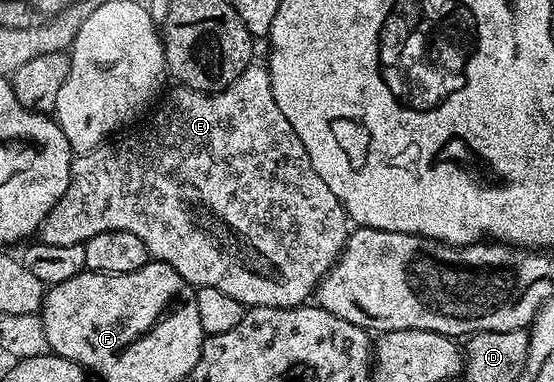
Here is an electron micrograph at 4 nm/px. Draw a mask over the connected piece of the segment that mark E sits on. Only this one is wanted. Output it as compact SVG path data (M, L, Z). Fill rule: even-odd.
M250 63L242 71L240 78L236 78L236 82L229 84L223 92L197 92L191 88L174 86L170 93L165 93L166 101L164 96L161 103L137 127L130 130L135 132L127 131L109 142L103 142L99 148L75 155L70 162L68 190L64 190L64 194L56 202L56 206L52 206L42 223L41 243L72 246L85 244L88 238L104 234L104 230L128 230L128 234L136 234L136 238L140 238L140 242L148 246L151 257L157 263L172 266L172 270L176 270L180 278L198 288L224 290L224 294L255 308L296 308L305 305L309 301L306 299L315 295L318 283L328 274L332 265L337 264L338 256L346 248L346 240L352 231L352 221L336 194L328 190L328 182L324 182L324 178L316 174L312 158L308 158L308 150L304 150L304 142L300 142L296 130L292 130L292 122L288 122L280 106L276 106L276 98L272 98L269 67L265 63L258 63Z

